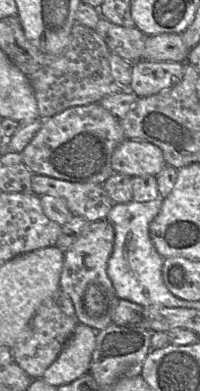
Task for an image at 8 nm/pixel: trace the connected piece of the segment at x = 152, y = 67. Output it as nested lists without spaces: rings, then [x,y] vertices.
[[[138,60],[132,64],[130,88],[138,97],[168,89],[183,77],[184,62]]]

